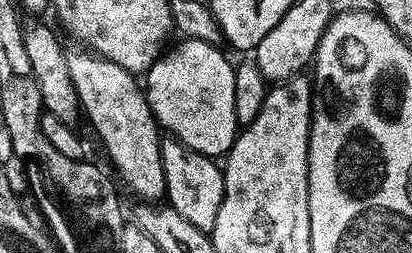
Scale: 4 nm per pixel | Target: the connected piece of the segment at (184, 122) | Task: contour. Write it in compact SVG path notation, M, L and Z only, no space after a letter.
M184 38L174 46L161 54L146 72L148 107L152 109L153 119L163 129L165 126L177 142L213 160L219 159L227 155L238 133L233 63L228 63L219 45L210 42Z

